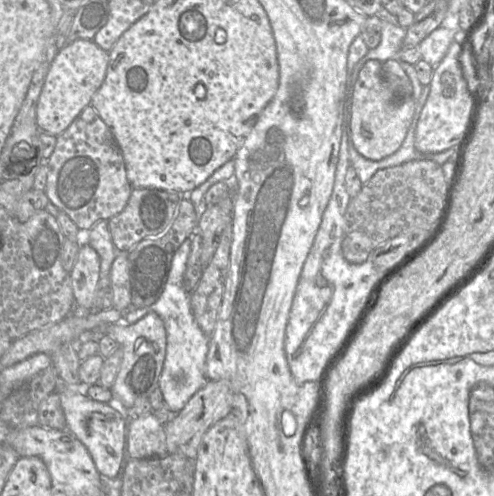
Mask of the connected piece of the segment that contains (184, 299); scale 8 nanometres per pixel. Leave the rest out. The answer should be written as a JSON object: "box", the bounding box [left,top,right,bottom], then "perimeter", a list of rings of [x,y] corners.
{"box":[123,239,209,415],"perimeter":[[[186,239],[174,253],[169,274],[159,298],[150,306],[125,311],[123,317],[129,325],[150,312],[156,313],[162,319],[166,330],[166,356],[158,387],[163,395],[165,405],[173,415],[179,413],[189,399],[208,382],[204,369],[209,336],[197,324],[191,308],[191,294],[184,287],[184,274],[191,252],[190,240]]]}

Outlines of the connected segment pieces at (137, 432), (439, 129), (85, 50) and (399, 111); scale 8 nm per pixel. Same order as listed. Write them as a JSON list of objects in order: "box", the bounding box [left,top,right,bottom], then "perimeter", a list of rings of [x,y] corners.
[{"box":[127,414,166,459],"perimeter":[[[153,414],[133,418],[129,425],[127,448],[129,459],[166,455],[164,425]]]},{"box":[415,41,472,153],"perimeter":[[[454,41],[440,64],[434,68],[430,92],[415,130],[415,148],[421,153],[439,153],[455,147],[464,133],[472,107],[472,94],[459,62],[462,50]]]},{"box":[36,39,109,136],"perimeter":[[[93,39],[76,40],[59,49],[43,85],[36,112],[40,132],[54,136],[64,132],[87,106],[101,87],[107,72],[109,52],[99,47]]]},{"box":[350,61,417,161],"perimeter":[[[367,61],[360,70],[351,93],[350,134],[355,149],[365,158],[379,161],[402,145],[412,122],[417,101],[397,100],[382,77],[382,63]]]}]

